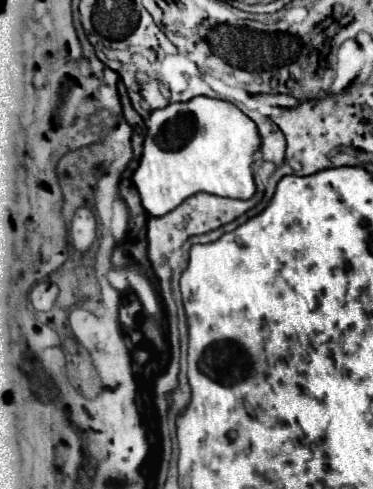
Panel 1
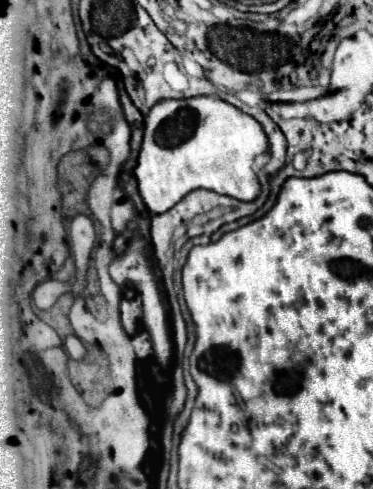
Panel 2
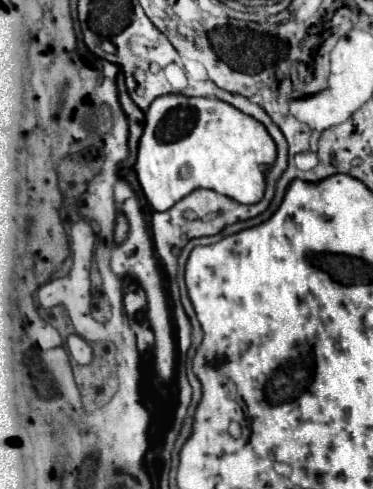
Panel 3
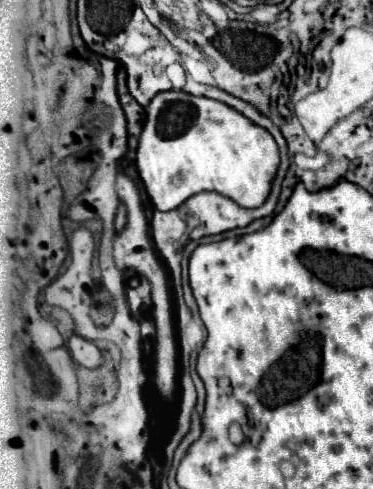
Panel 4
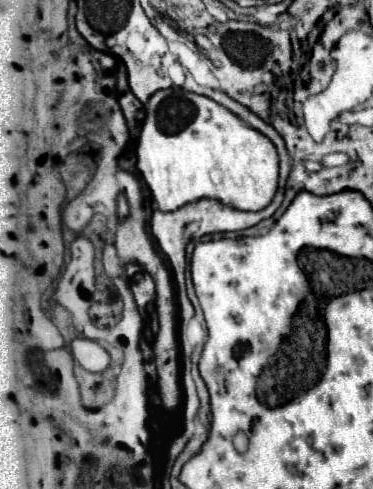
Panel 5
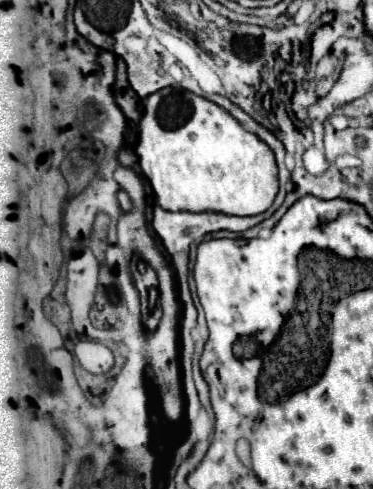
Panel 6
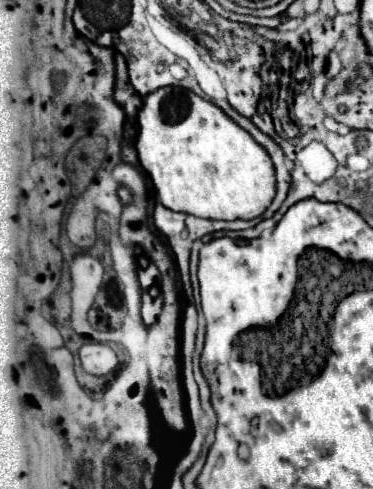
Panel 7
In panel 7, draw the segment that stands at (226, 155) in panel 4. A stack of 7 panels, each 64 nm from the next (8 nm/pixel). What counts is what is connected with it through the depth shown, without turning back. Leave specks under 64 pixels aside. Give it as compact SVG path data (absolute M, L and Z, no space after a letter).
M158 88L144 98L138 124L138 158L166 208L214 220L252 220L272 204L276 170L270 154L216 104L184 88Z

